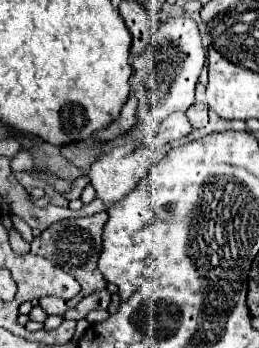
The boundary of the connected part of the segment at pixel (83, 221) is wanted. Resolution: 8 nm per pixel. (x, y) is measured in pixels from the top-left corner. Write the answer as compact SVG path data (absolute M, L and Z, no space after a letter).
M101 211L101 213L95 213L91 217L57 221L53 225L49 225L39 237L33 239L33 243L31 243L31 253L33 255L41 255L41 257L53 261L57 267L61 267L63 271L73 275L81 285L79 295L75 295L73 299L67 299L67 301L59 299L59 297L41 297L39 305L43 307L43 311L47 315L61 315L67 309L75 307L83 297L105 289L107 283L105 283L103 275L97 271L97 259L99 259L99 253L101 253L101 233L103 233L105 223L107 223L107 211Z

